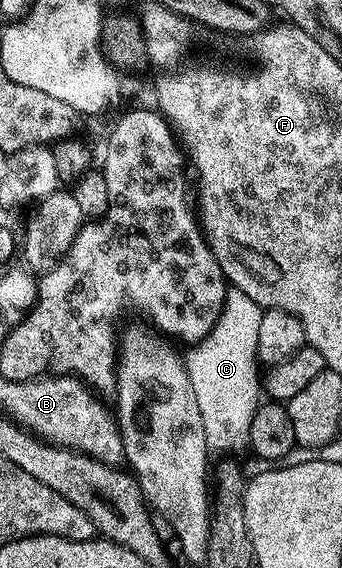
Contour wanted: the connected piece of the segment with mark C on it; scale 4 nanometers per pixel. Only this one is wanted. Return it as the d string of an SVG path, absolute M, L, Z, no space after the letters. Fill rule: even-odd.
M227 287L226 301L216 326L212 326L209 335L193 345L187 351L190 353L184 356L186 372L203 418L210 454L220 450L226 450L228 454L246 452L250 443L249 430L260 403L258 343L263 311L259 304L248 298L248 294L244 294L244 290Z

